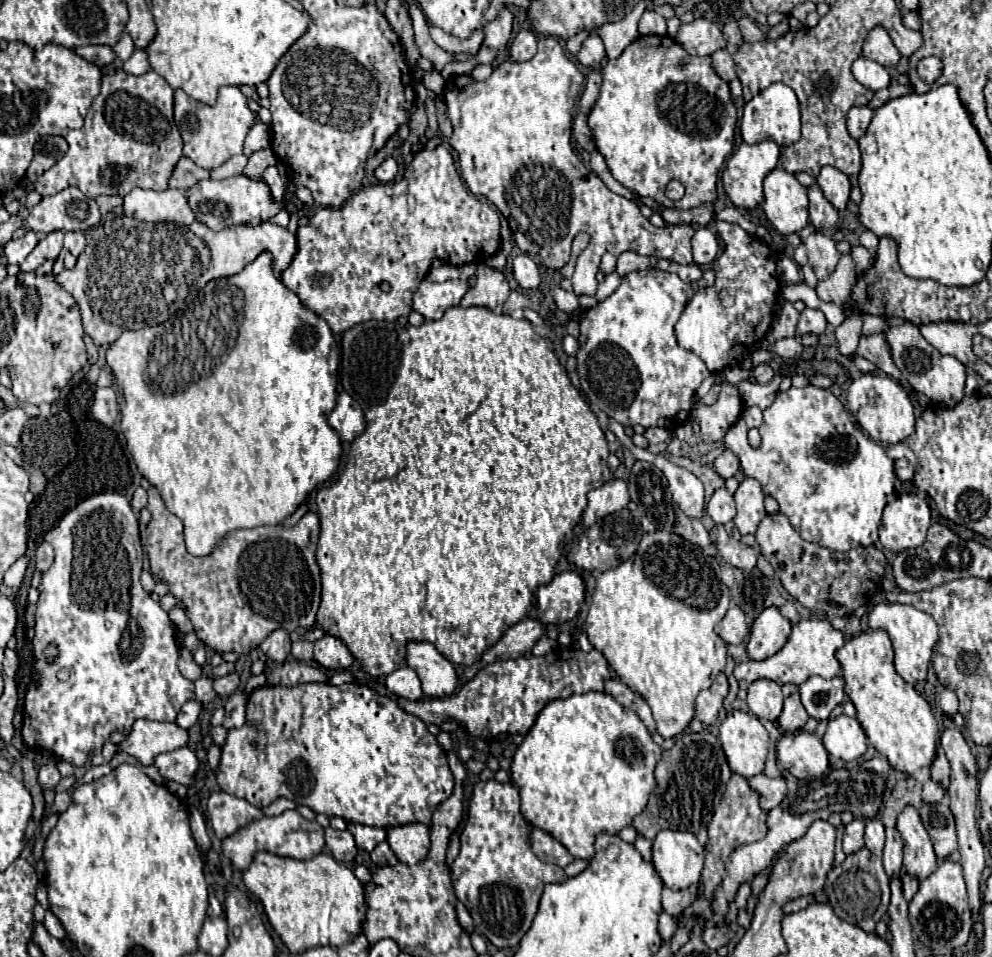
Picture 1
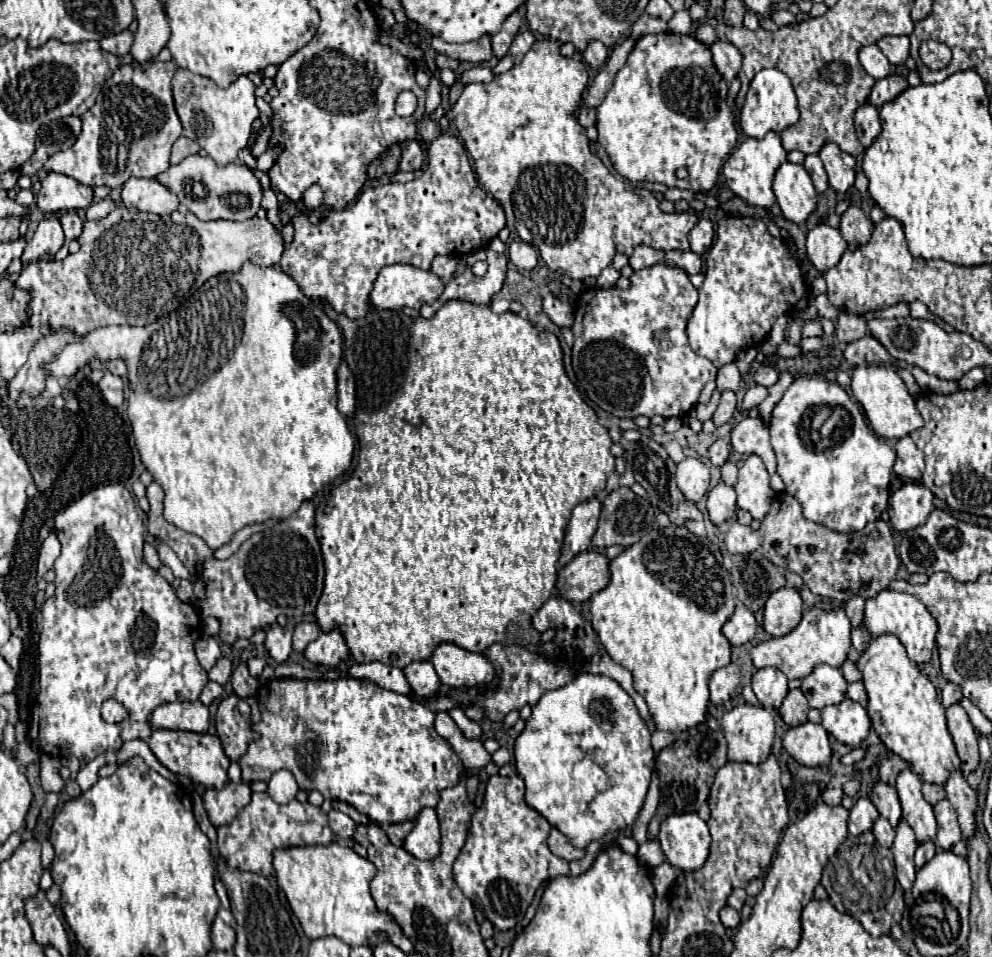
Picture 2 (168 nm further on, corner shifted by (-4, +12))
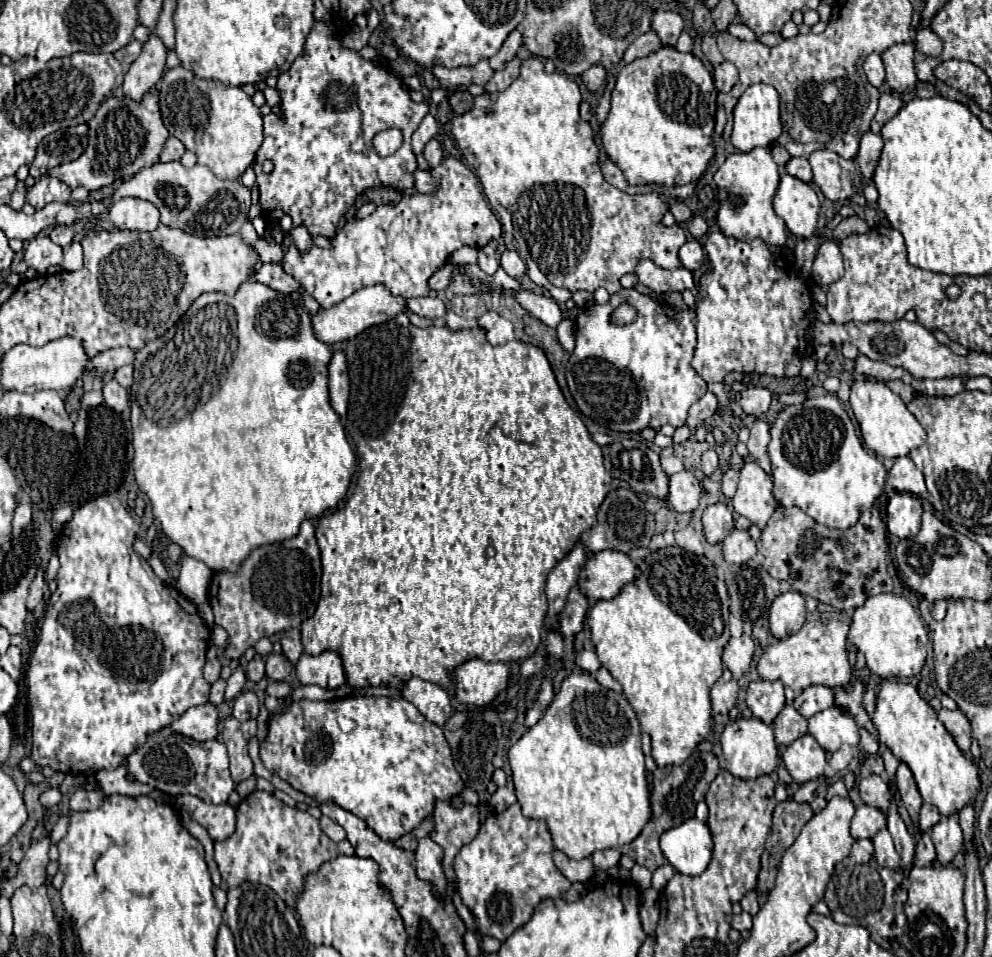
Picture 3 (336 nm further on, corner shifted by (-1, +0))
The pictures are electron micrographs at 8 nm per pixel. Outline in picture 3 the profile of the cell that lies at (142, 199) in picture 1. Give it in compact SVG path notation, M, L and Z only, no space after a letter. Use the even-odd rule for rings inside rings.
M120 198L112 204L108 218L116 228L126 230L156 230L160 224L156 206L140 198Z

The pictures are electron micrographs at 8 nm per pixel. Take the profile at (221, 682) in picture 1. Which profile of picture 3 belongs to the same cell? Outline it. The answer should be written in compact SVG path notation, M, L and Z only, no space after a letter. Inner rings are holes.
M246 690L246 692L242 692L240 696L234 698L234 716L240 722L244 722L248 718L256 718L258 708L260 708L260 700L252 690Z

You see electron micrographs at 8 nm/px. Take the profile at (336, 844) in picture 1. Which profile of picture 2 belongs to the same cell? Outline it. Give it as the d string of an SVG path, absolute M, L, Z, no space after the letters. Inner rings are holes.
M331 810L331 812L329 812L329 826L331 826L331 830L335 832L335 836L337 836L339 840L343 840L343 842L349 842L349 840L353 838L355 822L353 822L347 814L343 814L343 812L339 812L339 810Z

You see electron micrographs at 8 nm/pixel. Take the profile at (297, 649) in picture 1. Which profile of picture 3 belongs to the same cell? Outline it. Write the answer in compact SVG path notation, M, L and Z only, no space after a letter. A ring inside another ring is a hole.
M294 628L294 630L288 630L284 636L282 636L282 650L286 654L286 658L296 664L298 658L304 654L304 648L302 648L302 640L300 640L300 630Z

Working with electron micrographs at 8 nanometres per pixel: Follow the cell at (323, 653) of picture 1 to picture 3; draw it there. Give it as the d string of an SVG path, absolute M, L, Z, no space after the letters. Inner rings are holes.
M326 650L318 656L302 654L296 664L296 676L300 684L318 684L332 690L346 682L342 658L334 650Z

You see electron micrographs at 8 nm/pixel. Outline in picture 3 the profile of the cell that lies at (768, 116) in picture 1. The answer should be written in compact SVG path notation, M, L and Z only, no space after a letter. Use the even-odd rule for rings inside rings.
M752 84L740 96L734 108L734 130L732 130L734 148L738 148L740 152L750 152L756 146L772 146L780 134L782 134L782 120L780 120L778 90L768 84Z

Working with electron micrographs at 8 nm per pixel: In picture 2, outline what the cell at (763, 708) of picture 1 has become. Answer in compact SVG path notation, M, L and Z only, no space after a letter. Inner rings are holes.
M761 668L751 678L751 688L759 698L761 706L779 710L783 698L787 696L787 676L779 668Z

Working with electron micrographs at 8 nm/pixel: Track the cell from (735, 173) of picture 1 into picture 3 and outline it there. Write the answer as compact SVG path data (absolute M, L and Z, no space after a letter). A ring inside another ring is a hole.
M768 146L754 148L752 152L736 152L726 158L726 162L714 174L718 186L718 226L726 236L738 240L762 238L766 244L782 246L786 242L786 224L772 210L772 196L778 188L778 164L772 158Z

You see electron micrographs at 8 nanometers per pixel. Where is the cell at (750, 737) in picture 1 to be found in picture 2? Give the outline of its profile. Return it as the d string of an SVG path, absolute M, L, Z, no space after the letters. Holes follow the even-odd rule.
M735 706L723 714L721 728L729 744L729 760L761 764L771 754L775 720L763 706Z

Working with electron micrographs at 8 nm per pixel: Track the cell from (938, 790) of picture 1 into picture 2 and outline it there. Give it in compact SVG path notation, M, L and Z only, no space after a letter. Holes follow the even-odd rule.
M923 784L923 796L925 796L925 800L931 804L931 806L935 806L937 802L941 802L943 798L945 798L945 788L943 786L937 786L937 784Z

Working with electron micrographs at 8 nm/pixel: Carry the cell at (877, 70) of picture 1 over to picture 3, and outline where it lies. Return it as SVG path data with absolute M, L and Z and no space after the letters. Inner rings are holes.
M874 52L864 60L864 72L866 72L866 78L872 86L880 88L884 84L884 66L882 66L880 54Z

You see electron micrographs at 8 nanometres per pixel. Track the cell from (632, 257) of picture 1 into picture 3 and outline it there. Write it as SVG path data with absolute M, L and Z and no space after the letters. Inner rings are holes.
M640 260L636 266L636 278L640 284L656 290L656 292L684 292L694 288L694 278L692 272L686 268L676 268L676 270L664 270L656 266L654 262Z

